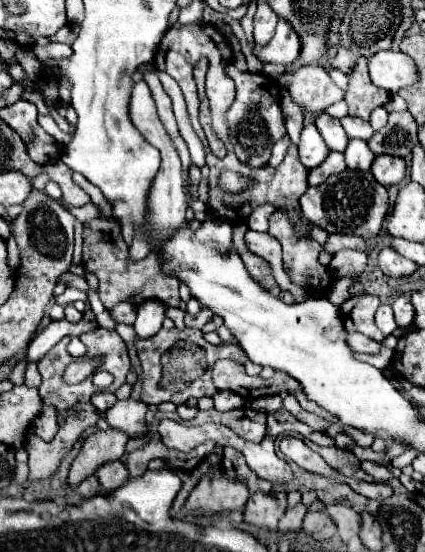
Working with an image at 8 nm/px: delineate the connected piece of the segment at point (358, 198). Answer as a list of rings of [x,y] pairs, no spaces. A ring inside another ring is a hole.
[[[345,172],[341,176],[331,176],[323,184],[309,188],[299,202],[305,218],[315,226],[331,234],[357,234],[363,238],[377,236],[389,212],[387,188],[381,186],[371,172]]]

